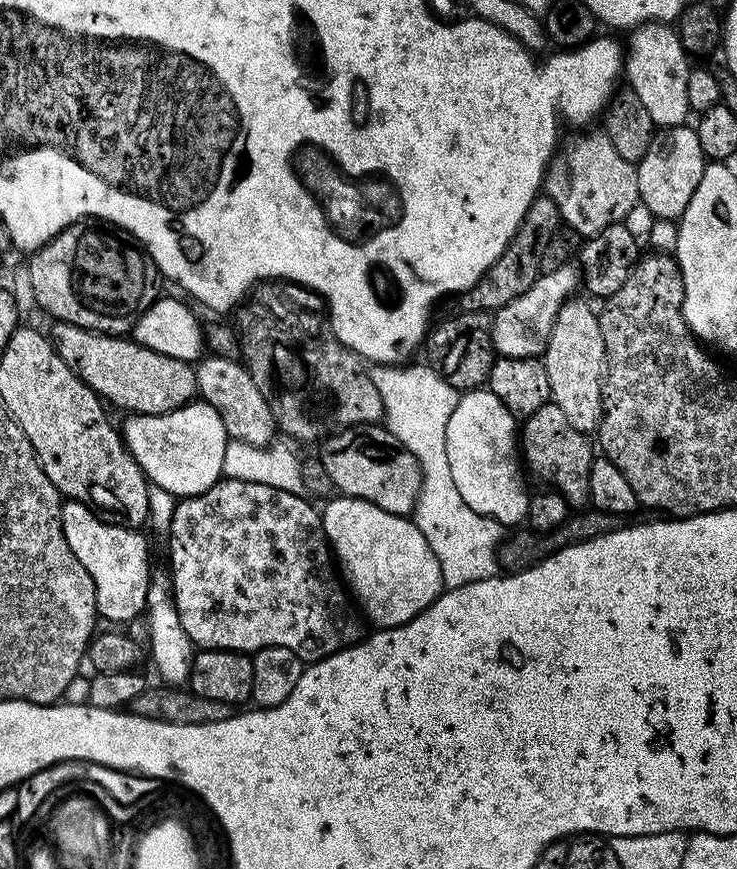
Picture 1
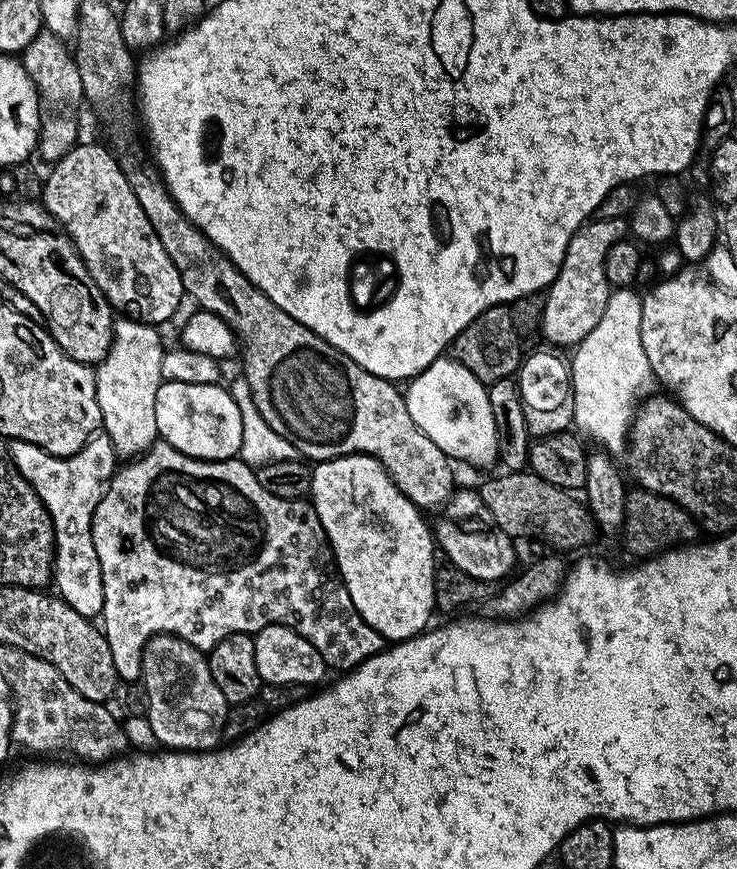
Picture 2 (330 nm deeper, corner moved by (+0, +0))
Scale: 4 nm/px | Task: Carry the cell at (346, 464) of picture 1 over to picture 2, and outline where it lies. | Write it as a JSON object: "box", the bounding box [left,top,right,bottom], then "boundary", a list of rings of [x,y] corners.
{"box":[434,491,516,582],"boundary":[[[457,491],[450,497],[447,504],[443,505],[443,512],[444,516],[438,517],[436,524],[434,520],[434,540],[439,551],[443,555],[444,552],[448,555],[447,563],[451,567],[489,582],[503,581],[513,571],[511,568],[516,564],[513,537],[506,535],[494,522],[490,510],[486,510],[480,498],[479,491]]]}

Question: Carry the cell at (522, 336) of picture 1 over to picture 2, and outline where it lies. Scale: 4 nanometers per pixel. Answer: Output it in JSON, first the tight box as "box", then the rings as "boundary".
{"box":[540,218,629,349],"boundary":[[[593,218],[576,231],[574,238],[570,238],[564,261],[544,297],[546,310],[540,323],[540,332],[548,339],[545,341],[549,345],[571,349],[580,344],[582,338],[594,330],[594,326],[598,326],[598,318],[602,318],[602,310],[606,310],[610,295],[610,285],[604,273],[606,250],[610,250],[614,242],[625,239],[629,232],[627,219]]]}

